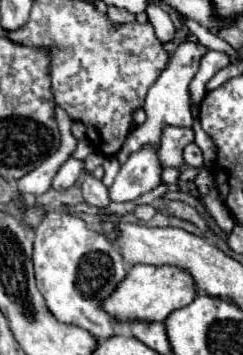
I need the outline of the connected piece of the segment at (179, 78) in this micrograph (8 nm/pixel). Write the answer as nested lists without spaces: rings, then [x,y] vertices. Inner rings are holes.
[[[183,41],[179,43],[179,47],[169,55],[169,63],[163,69],[163,73],[159,75],[159,79],[155,81],[155,85],[149,89],[147,99],[145,99],[145,113],[147,113],[147,121],[133,129],[129,133],[129,137],[125,139],[123,147],[117,153],[119,163],[125,163],[127,157],[131,153],[135,153],[137,149],[141,149],[143,145],[159,145],[161,141],[161,133],[165,127],[173,125],[173,127],[191,127],[193,117],[191,117],[191,103],[189,103],[189,83],[195,77],[197,69],[199,69],[199,61],[201,57],[207,53],[209,49],[201,43],[193,43],[193,41]]]

